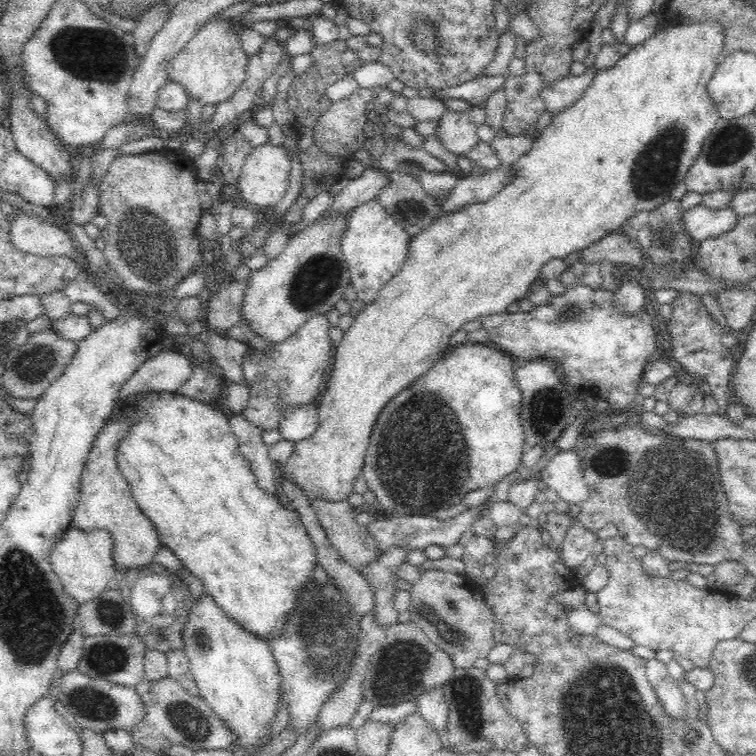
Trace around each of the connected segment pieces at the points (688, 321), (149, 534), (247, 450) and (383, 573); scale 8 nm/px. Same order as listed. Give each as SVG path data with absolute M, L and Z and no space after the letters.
M681 292L680 298L672 304L672 316L662 325L662 331L670 334L672 341L672 355L677 363L693 377L705 376L711 390L711 396L717 404L716 415L726 419L727 407L732 401L730 382L735 371L735 361L730 348L725 348L720 343L721 336L726 329L722 328L712 317L707 309L702 306L700 296Z
M132 417L108 419L97 434L80 474L79 500L74 507L72 526L82 531L104 529L112 535L112 561L116 571L142 570L155 562L162 542L154 525L136 505L126 479L116 464L116 446L126 437Z
M243 414L229 418L229 425L238 441L239 451L256 475L258 486L270 494L275 494L278 478L276 468L268 457L268 446L262 438L263 428L254 426Z
M392 546L361 575L371 584L375 592L375 612L377 621L384 626L398 622L399 612L394 607L395 594L400 591L396 583L400 580L397 570L400 565L409 563L409 554L414 548Z

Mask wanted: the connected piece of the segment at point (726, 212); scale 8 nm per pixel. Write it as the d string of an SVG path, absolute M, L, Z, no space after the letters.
M702 204L695 206L682 216L685 232L694 243L706 242L712 238L720 238L730 232L738 222L736 214L730 207L722 210L711 210Z

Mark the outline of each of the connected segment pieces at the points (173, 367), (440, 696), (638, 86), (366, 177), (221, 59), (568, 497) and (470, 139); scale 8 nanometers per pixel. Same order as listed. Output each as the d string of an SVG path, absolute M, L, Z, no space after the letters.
M162 352L152 360L144 362L142 368L132 375L132 378L122 385L117 398L118 406L124 407L129 398L142 392L163 391L176 392L186 384L195 370L195 363L191 356L181 353Z
M434 687L430 691L420 694L416 700L417 712L424 718L432 729L444 731L448 723L449 707L444 695L443 687Z
M672 24L668 28L660 28L654 36L648 38L642 44L631 47L629 54L622 57L616 66L598 71L594 75L592 84L585 90L582 98L579 98L578 102L566 107L558 116L555 116L552 122L539 134L532 150L512 166L515 168L515 177L508 186L505 186L498 194L495 194L486 202L474 202L462 206L462 208L452 213L442 215L428 230L420 232L409 243L408 255L401 270L380 290L380 296L374 302L366 305L364 310L358 312L352 326L344 333L343 340L336 348L334 370L332 370L332 375L327 381L326 392L322 395L320 404L317 407L319 425L316 432L310 438L295 444L295 449L284 467L284 477L294 487L302 490L310 502L326 500L327 502L338 504L338 502L346 502L348 500L350 494L354 493L354 483L362 476L370 437L380 413L384 410L384 406L392 398L396 398L402 390L406 390L415 380L423 377L424 374L428 374L432 370L432 366L435 366L444 358L445 355L443 353L450 346L450 338L456 332L464 330L464 325L467 322L472 322L483 316L506 313L506 308L512 303L519 303L524 298L527 298L530 288L538 282L541 269L551 260L565 260L576 251L586 250L586 248L606 240L608 236L620 233L620 230L626 226L628 220L636 218L638 214L654 212L654 210L658 210L658 207L662 207L667 200L670 200L672 190L685 180L689 168L700 156L706 139L715 129L716 123L720 119L716 105L712 103L710 95L708 95L707 84L710 82L718 64L722 62L720 56L722 38L724 38L724 35L722 35L718 24L692 24L692 26L689 26L689 24L686 24L686 26Z
M378 168L366 169L362 175L351 179L346 187L337 193L333 206L325 216L352 211L357 206L376 199L381 190L389 185L390 181L386 171Z
M212 16L200 30L182 47L182 50L167 62L170 80L180 82L189 98L199 98L205 104L215 104L230 100L246 78L249 58L242 48L241 30L233 20Z
M577 449L561 451L546 462L538 474L546 487L553 488L568 505L581 505L588 499L581 457Z
M447 99L442 101L442 103L444 103L444 112L442 112L442 116L440 116L437 121L438 127L435 135L442 141L442 144L446 147L448 152L455 154L456 156L465 155L479 143L477 127L470 122L466 112L464 113L450 109L445 104L446 101Z

